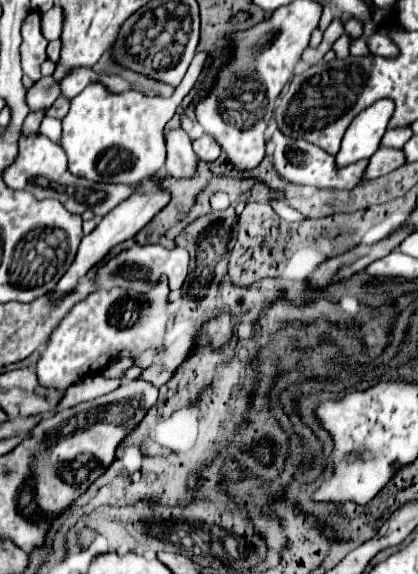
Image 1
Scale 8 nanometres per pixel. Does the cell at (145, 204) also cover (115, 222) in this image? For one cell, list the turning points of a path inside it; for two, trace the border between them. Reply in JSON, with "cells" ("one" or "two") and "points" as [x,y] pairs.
{"cells":"one","points":[[130,213]]}

